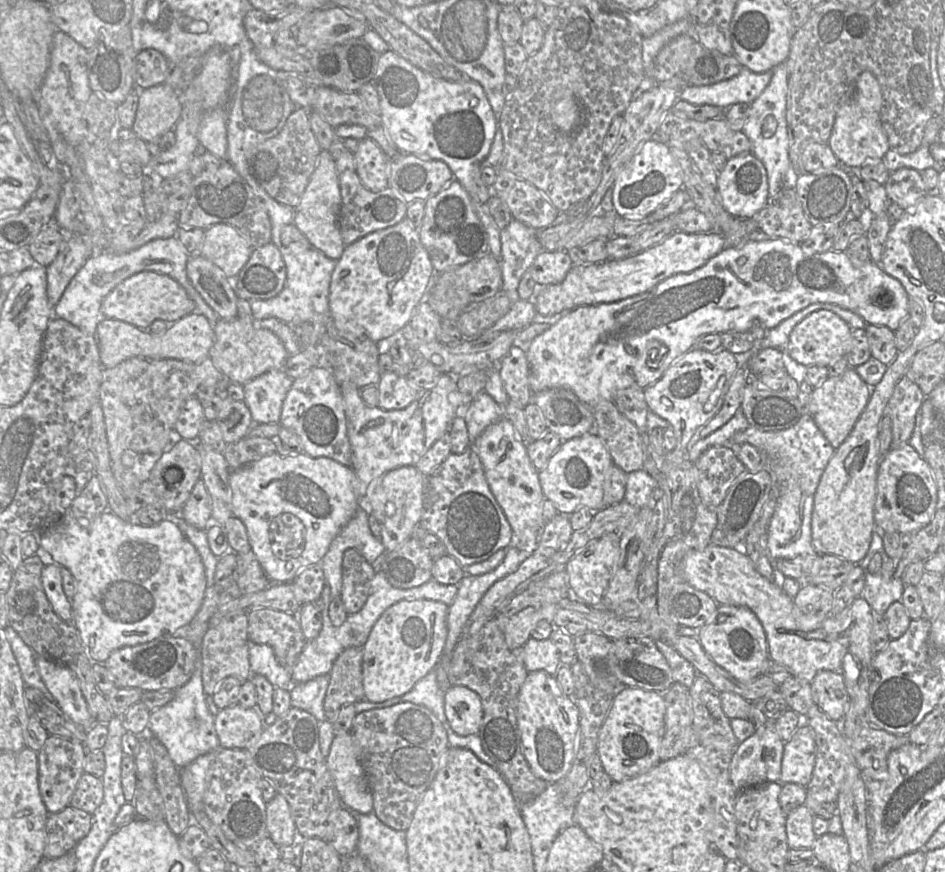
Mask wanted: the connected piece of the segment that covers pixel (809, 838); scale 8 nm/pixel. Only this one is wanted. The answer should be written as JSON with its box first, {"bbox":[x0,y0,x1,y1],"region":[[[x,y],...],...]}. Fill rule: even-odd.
{"bbox":[786,805,816,849],"region":[[[804,805],[786,815],[787,844],[790,849],[811,848],[816,840],[814,814]]]}

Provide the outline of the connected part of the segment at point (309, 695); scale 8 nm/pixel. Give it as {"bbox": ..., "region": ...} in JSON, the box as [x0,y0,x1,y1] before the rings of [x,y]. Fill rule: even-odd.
{"bbox":[290,674,329,722],"region":[[[328,674],[317,676],[307,682],[293,683],[290,691],[291,707],[312,714],[319,722],[326,720],[324,699],[329,685]]]}

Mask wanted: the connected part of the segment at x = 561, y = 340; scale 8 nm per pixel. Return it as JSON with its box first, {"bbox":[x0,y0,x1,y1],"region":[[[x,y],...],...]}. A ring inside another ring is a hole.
{"bbox":[526,239,909,407],"region":[[[784,239],[748,240],[738,247],[725,247],[718,254],[711,257],[705,264],[689,273],[672,275],[659,282],[652,289],[632,297],[616,302],[599,303],[593,305],[580,305],[564,314],[555,324],[543,333],[536,336],[529,344],[526,351],[529,363],[529,386],[533,393],[550,388],[565,388],[571,390],[580,401],[590,407],[605,400],[613,400],[617,391],[628,387],[647,388],[660,379],[671,364],[685,353],[697,347],[701,337],[711,333],[745,332],[750,331],[755,324],[760,324],[766,329],[772,329],[796,312],[814,303],[829,303],[851,310],[861,316],[868,325],[886,326],[896,331],[901,322],[909,315],[909,295],[902,284],[888,275],[873,261],[867,261],[862,267],[854,267],[846,252],[829,250],[826,252],[805,252],[800,244]],[[666,346],[668,351],[661,355],[659,347]]]}

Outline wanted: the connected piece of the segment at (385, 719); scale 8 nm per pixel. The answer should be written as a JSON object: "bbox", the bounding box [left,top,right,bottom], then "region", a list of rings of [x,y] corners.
{"bbox":[350,702,449,831],"region":[[[401,702],[358,713],[350,733],[373,796],[373,812],[390,828],[406,831],[449,750],[445,728],[425,706]]]}

